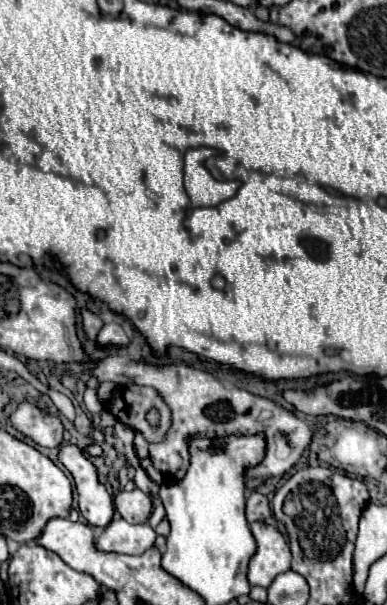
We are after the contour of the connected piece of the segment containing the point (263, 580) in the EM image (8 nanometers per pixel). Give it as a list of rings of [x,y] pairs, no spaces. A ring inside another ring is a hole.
[[[250,523],[256,539],[256,553],[248,565],[250,585],[268,587],[276,575],[290,569],[290,547],[282,533],[266,523]]]

